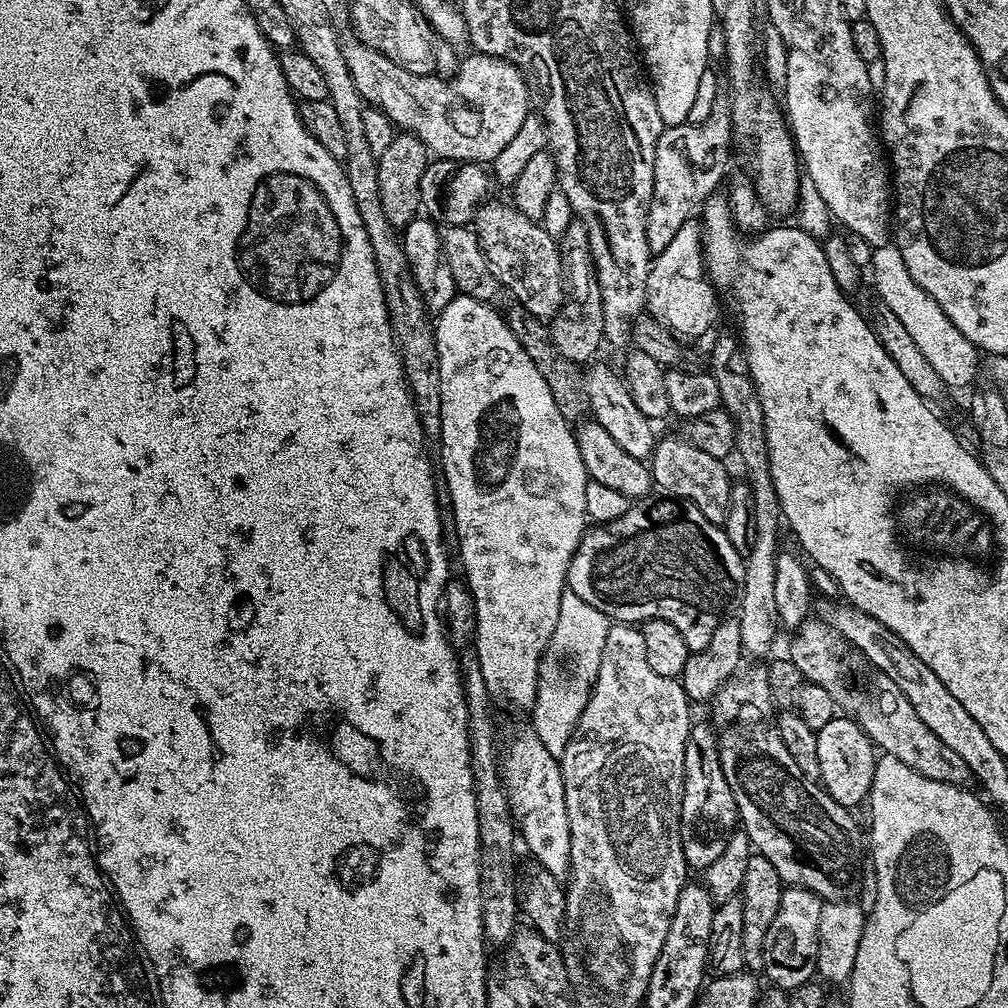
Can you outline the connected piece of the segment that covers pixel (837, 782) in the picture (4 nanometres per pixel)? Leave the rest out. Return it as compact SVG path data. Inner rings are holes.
M837 714L816 733L818 738L818 766L822 766L820 784L824 791L843 808L856 810L860 803L869 799L874 782L878 752L872 740L860 729L855 719Z

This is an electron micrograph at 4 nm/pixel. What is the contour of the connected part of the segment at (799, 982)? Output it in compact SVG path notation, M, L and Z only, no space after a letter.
M785 887L778 902L778 914L770 922L764 943L764 970L769 985L791 990L809 983L816 976L816 951L818 950L818 917L822 914L819 896L805 888Z

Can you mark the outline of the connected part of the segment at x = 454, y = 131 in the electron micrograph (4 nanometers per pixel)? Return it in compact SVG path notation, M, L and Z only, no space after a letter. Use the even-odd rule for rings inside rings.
M359 42L343 45L346 65L353 75L354 86L364 102L373 108L381 108L397 129L417 136L428 148L433 157L442 160L459 160L461 162L490 162L518 134L522 122L530 115L528 95L530 89L519 68L497 56L471 54L464 56L455 69L452 81L443 80L443 75L419 76L410 74L402 66L398 66L386 54L374 50Z

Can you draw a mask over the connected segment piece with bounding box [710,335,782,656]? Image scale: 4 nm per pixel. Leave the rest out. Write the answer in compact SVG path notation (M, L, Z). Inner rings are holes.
M735 335L720 336L712 344L712 365L710 371L714 382L718 382L718 394L723 411L730 414L736 431L735 455L740 455L740 464L744 467L744 474L748 488L752 491L752 516L756 518L757 534L754 546L749 550L744 562L744 591L738 600L738 619L740 621L740 633L742 634L742 646L749 656L764 656L772 648L776 640L776 628L780 624L778 618L778 605L774 602L774 566L776 565L776 531L782 528L782 513L778 502L778 490L774 490L774 478L770 474L770 450L766 442L766 426L762 418L762 402L758 398L758 390L754 386L748 369L742 359L742 345Z

